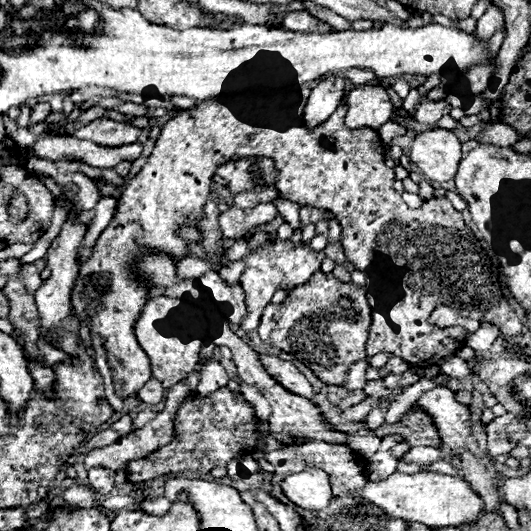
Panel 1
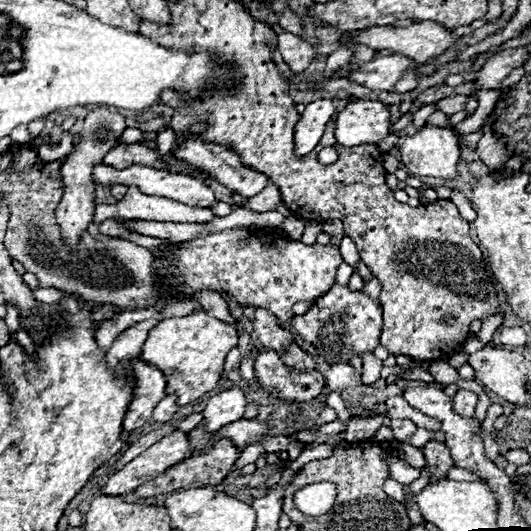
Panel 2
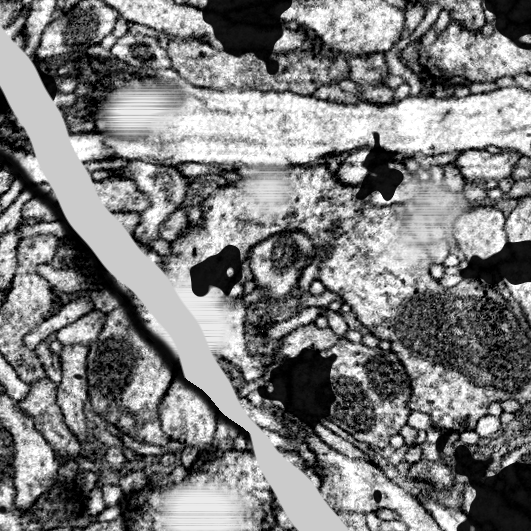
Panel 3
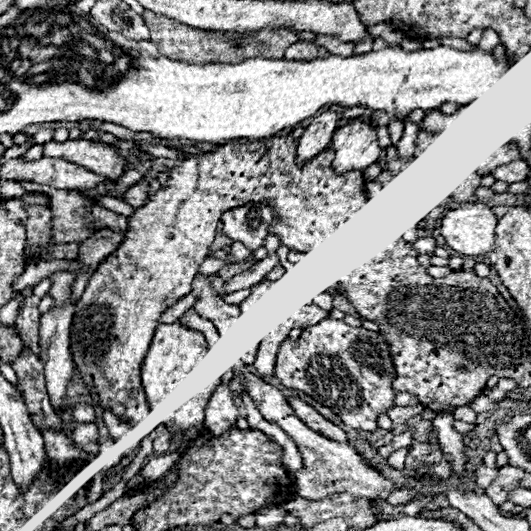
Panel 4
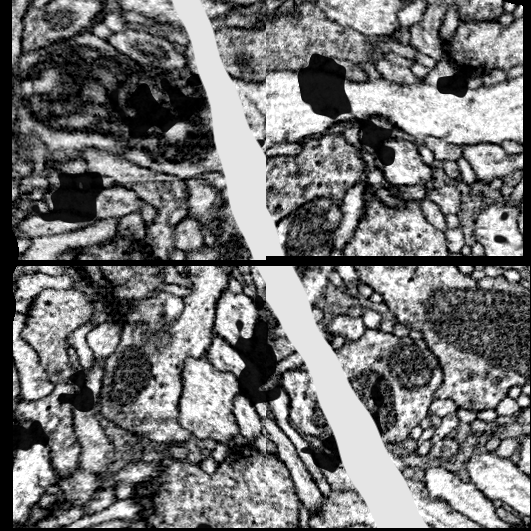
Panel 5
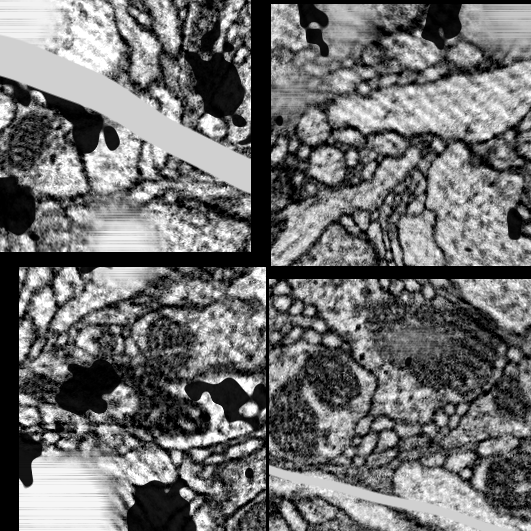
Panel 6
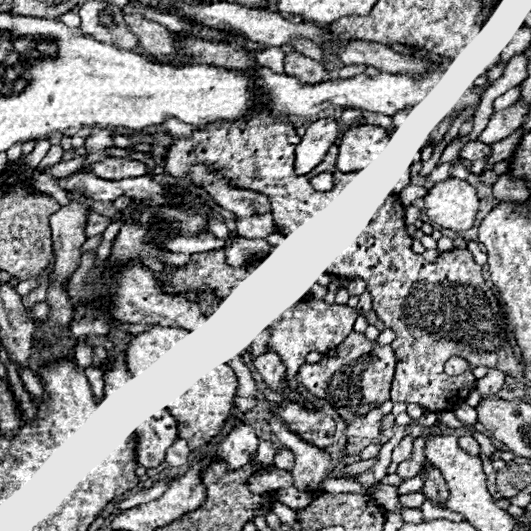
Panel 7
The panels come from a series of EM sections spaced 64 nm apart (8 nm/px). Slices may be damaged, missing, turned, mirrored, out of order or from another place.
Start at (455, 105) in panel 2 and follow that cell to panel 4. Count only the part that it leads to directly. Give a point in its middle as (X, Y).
(518, 170)

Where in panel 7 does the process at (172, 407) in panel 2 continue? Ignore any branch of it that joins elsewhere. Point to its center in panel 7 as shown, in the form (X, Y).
(176, 456)

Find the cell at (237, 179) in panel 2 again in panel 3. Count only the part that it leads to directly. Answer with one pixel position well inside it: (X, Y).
(278, 263)

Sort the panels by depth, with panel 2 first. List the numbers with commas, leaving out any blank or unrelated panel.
2, 7, 1, 4, 3, 5, 6

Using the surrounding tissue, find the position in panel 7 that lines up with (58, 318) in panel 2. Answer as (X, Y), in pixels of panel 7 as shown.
(47, 333)

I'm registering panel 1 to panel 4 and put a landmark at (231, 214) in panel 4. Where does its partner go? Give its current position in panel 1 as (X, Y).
(229, 172)

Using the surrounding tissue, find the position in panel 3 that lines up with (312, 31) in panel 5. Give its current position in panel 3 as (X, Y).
(305, 56)

